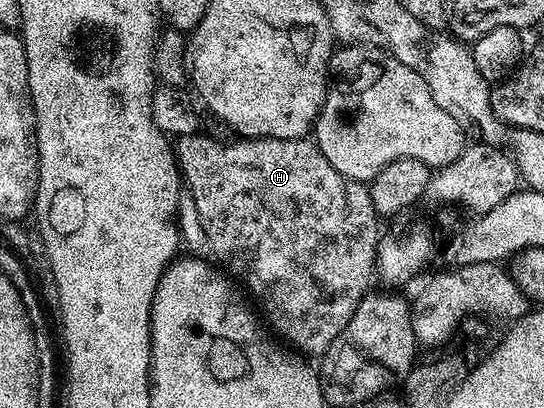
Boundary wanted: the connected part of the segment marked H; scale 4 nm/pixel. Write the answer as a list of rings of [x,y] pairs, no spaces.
[[[269,137],[248,139],[248,189],[244,189],[244,185],[240,185],[240,181],[232,181],[232,161],[224,161],[224,149],[220,149],[220,153],[194,153],[189,147],[182,147],[182,149],[177,148],[175,150],[175,155],[180,176],[186,186],[186,192],[192,196],[194,207],[198,209],[198,219],[202,221],[202,231],[206,231],[206,239],[210,239],[212,257],[215,260],[220,260],[221,263],[219,262],[219,264],[241,286],[244,284],[260,300],[260,305],[264,308],[265,318],[263,317],[263,320],[267,322],[270,329],[270,324],[272,324],[273,330],[271,329],[271,332],[277,338],[285,337],[285,339],[280,339],[283,339],[289,346],[295,347],[304,355],[309,355],[308,353],[322,355],[325,353],[327,348],[330,347],[331,341],[342,331],[347,320],[354,315],[358,303],[364,297],[364,294],[369,292],[371,285],[368,284],[371,283],[372,277],[374,278],[378,248],[378,236],[376,237],[378,214],[374,211],[374,203],[370,199],[367,188],[361,182],[349,181],[347,177],[342,176],[338,171],[334,171],[334,167],[330,167],[330,163],[322,155],[320,149],[308,139],[299,141],[294,139],[279,141]]]

